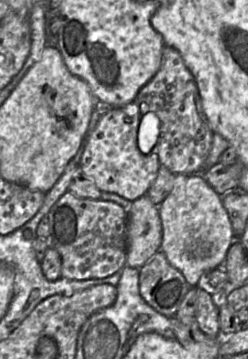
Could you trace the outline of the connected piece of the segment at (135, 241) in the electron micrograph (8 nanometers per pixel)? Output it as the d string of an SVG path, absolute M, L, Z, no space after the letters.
M147 195L132 202L127 224L126 265L140 269L162 243L159 208Z

